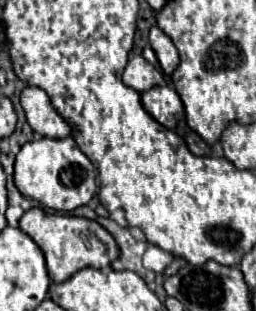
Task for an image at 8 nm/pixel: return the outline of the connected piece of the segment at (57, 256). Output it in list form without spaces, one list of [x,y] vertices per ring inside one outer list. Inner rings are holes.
[[[32,207],[28,209],[22,219],[20,219],[20,229],[34,239],[34,243],[42,249],[46,257],[46,267],[48,275],[54,283],[62,283],[68,277],[72,277],[76,271],[84,267],[94,267],[102,269],[112,263],[116,257],[116,247],[110,243],[102,243],[92,231],[90,231],[92,221],[82,219],[82,217],[72,217],[72,215],[58,215],[58,213],[46,213],[42,207]]]

